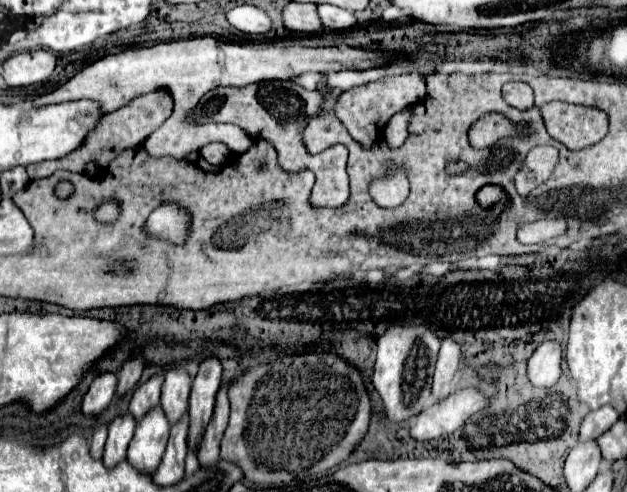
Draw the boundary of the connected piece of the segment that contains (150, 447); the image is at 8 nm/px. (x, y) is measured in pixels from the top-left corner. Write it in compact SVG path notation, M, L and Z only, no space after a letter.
M155 406L155 410L147 412L137 422L135 436L129 442L129 450L127 450L129 462L143 472L155 472L165 452L169 428L171 428L169 420L165 418L161 406Z

